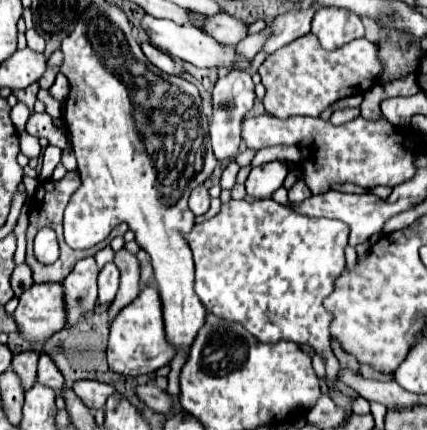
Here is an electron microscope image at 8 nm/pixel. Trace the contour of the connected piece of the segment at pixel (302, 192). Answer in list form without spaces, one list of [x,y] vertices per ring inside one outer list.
[[[297,180],[291,188],[289,188],[289,202],[303,202],[303,198],[309,198],[311,190],[307,188],[307,184],[303,180]]]

